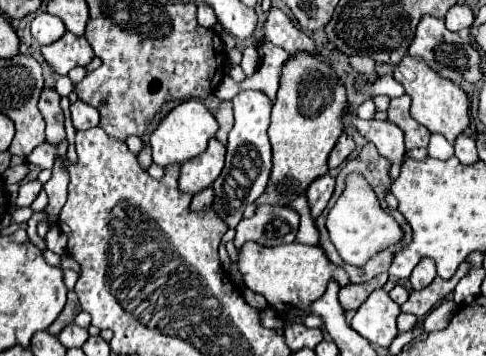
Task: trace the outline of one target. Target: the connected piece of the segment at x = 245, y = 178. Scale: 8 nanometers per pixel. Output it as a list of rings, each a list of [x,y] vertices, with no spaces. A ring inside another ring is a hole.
[[[244,90],[242,94],[236,94],[232,98],[232,104],[234,104],[234,126],[228,134],[226,164],[216,182],[212,184],[214,188],[212,210],[224,220],[228,228],[236,228],[236,224],[242,220],[244,208],[256,202],[256,198],[264,192],[272,168],[272,150],[266,134],[272,104],[268,102],[268,98],[264,98],[264,94],[256,90]]]

